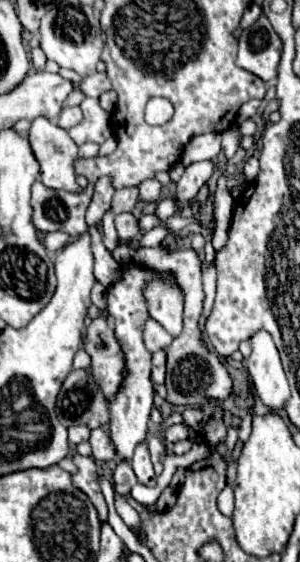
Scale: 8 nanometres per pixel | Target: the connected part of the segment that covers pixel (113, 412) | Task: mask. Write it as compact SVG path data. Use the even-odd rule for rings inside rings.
M124 264L122 266L122 278L108 288L108 314L114 318L116 328L114 334L120 340L124 354L126 354L126 380L116 398L110 402L110 438L116 446L116 456L120 460L130 460L134 446L142 440L146 440L146 428L148 428L148 416L152 410L154 400L154 384L150 380L150 358L152 354L146 350L142 342L142 328L148 318L146 300L142 296L142 288L148 280L152 280L154 274L140 268L138 264Z

